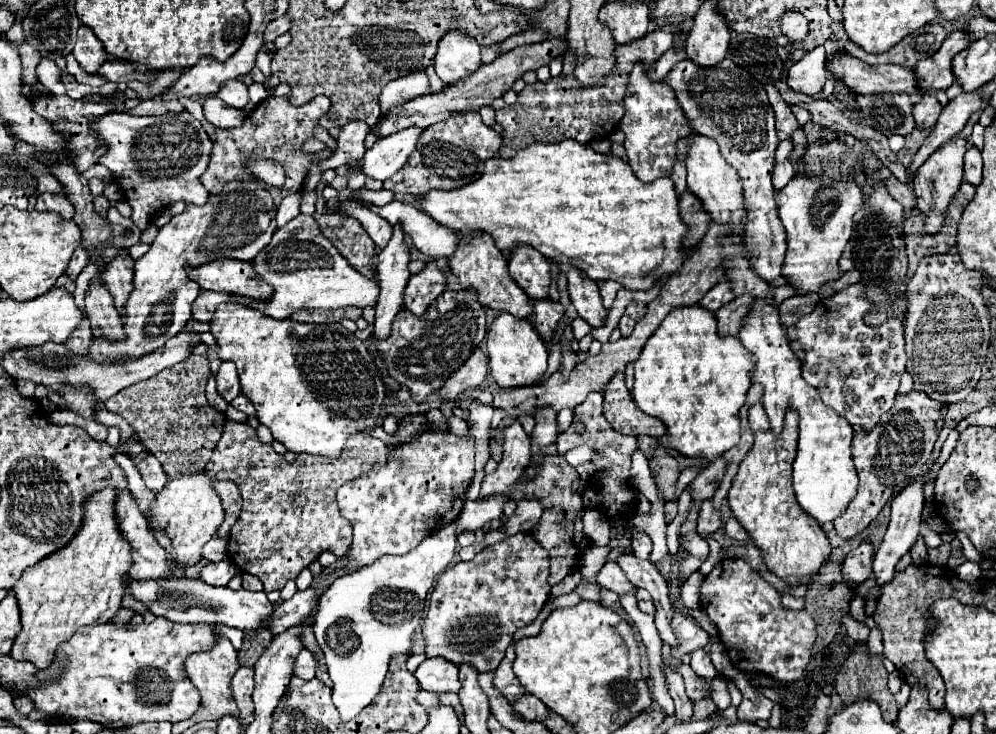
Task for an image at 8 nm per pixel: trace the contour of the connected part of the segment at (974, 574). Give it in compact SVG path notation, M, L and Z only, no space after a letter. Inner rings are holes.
M966 560L962 566L956 568L956 574L958 574L960 580L964 580L964 582L976 582L976 580L980 578L980 566L978 566L978 562Z

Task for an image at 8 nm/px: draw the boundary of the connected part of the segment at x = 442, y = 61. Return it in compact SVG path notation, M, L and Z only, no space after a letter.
M448 32L440 40L434 68L446 86L450 86L450 82L468 78L470 74L474 74L474 70L478 70L480 64L480 46L474 38L458 32Z

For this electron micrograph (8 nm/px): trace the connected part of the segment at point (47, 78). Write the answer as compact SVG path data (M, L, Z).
M42 58L42 62L36 68L38 72L38 80L46 86L46 90L50 94L66 94L64 84L60 82L60 70L56 68L56 64L48 58Z

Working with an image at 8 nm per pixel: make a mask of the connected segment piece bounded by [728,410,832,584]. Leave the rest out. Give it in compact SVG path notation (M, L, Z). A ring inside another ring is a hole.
M788 410L784 430L778 436L774 436L770 430L754 434L754 446L742 460L728 492L728 504L734 518L744 526L754 544L762 550L770 572L790 584L798 580L810 580L832 552L824 530L814 518L810 518L810 514L802 510L802 506L798 506L792 490L792 462L796 458L796 440L798 414Z

